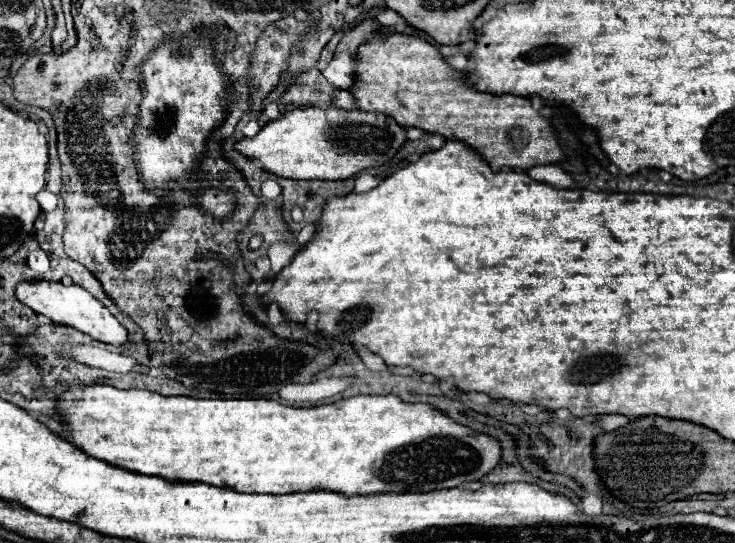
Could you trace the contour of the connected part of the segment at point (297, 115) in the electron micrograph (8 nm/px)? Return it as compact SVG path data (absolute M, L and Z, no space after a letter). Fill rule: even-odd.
M309 106L285 112L279 120L263 126L257 136L239 140L235 148L253 160L261 160L267 172L283 178L345 180L389 162L405 142L407 130L385 114Z

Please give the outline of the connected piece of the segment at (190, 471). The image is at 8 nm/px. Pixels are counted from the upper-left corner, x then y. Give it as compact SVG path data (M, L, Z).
M111 386L69 388L57 408L65 416L63 436L89 456L113 466L181 482L205 482L235 492L289 494L315 488L353 494L431 492L479 482L501 462L501 442L449 418L423 402L403 402L395 394L351 396L315 408L291 408L273 400L199 400L161 396L149 390L117 390Z

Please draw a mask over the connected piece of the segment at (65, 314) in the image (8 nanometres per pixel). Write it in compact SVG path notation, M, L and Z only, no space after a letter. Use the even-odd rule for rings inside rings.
M31 280L31 282L21 282L15 290L17 298L27 304L29 308L33 308L37 314L43 314L47 318L51 318L55 324L63 324L63 326L71 326L87 336L91 336L97 342L103 344L115 344L121 346L129 340L129 332L125 326L119 324L119 320L97 300L93 298L89 292L85 292L81 286L77 284L61 284L61 282L47 282L47 280Z

